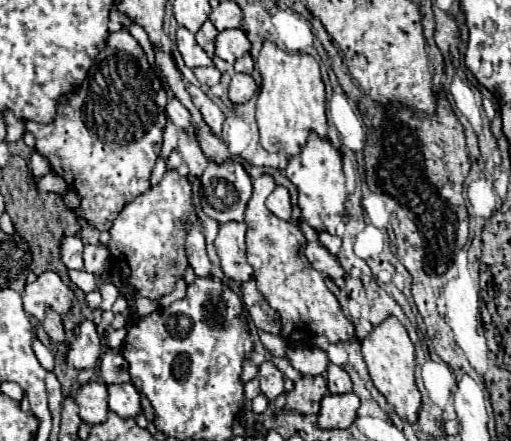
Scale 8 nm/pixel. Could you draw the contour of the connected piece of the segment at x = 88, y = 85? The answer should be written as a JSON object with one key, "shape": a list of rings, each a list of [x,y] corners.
{"shape":[[[121,29],[109,35],[107,47],[97,55],[95,65],[89,69],[87,79],[77,89],[77,93],[71,93],[61,99],[53,123],[41,125],[35,121],[25,121],[25,129],[35,137],[35,151],[47,157],[51,169],[65,181],[71,181],[69,187],[73,187],[79,193],[81,207],[77,209],[77,215],[87,219],[99,231],[111,229],[113,221],[123,211],[123,207],[149,189],[149,175],[159,157],[163,129],[167,123],[165,115],[167,97],[163,97],[161,105],[159,103],[161,89],[163,83],[149,65],[145,51],[127,29]]]}

